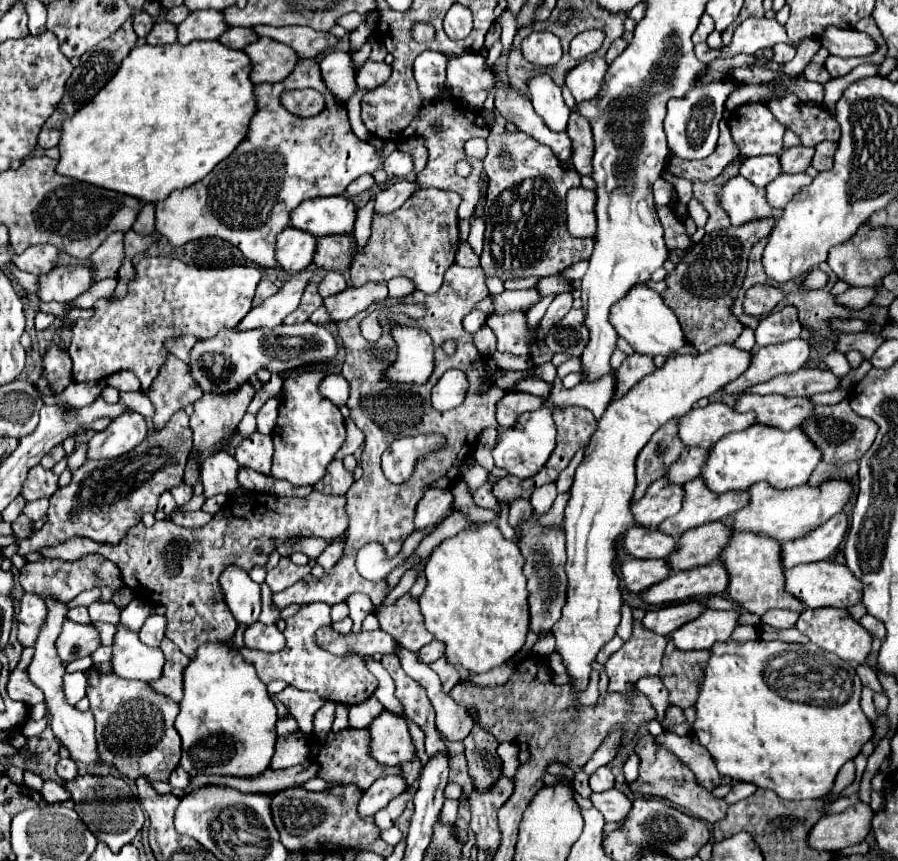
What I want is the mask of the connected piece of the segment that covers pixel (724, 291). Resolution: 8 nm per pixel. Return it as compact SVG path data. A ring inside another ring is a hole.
M760 219L740 227L706 233L704 239L694 243L666 275L666 289L660 297L676 313L686 341L694 345L698 353L706 353L714 345L734 343L740 337L744 325L730 313L730 305L742 287L752 245L768 237L772 227L774 219Z

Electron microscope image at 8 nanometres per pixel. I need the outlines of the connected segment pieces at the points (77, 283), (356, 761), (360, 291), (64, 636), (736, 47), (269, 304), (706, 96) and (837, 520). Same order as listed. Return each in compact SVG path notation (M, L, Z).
M60 265L38 279L38 297L42 301L74 301L94 285L92 267Z
M346 729L342 733L330 733L326 745L318 745L316 737L310 735L310 759L320 765L318 777L326 779L332 785L348 785L354 783L360 789L368 789L376 779L384 775L396 775L400 773L400 767L384 767L382 763L376 763L368 755L368 729Z
M366 283L364 287L346 287L344 291L330 295L324 299L324 305L332 317L332 321L352 319L360 311L364 311L372 301L386 299L388 287L386 283Z
M70 619L64 621L56 651L64 663L92 655L100 647L100 637L92 625L80 625Z
M748 17L746 21L742 21L736 31L734 31L734 39L732 45L722 47L720 51L712 51L708 49L706 43L700 43L694 47L694 53L700 61L708 63L714 57L734 57L738 53L756 53L760 49L768 49L774 47L776 43L790 43L784 25L780 25L776 19L766 19L766 17Z
M302 271L288 279L288 283L272 297L268 297L262 305L254 307L238 325L238 329L256 329L256 327L278 327L286 315L290 315L298 305L304 293L306 283L312 279L314 273Z
M718 81L704 87L692 87L682 99L668 101L668 115L664 119L664 131L668 135L668 147L674 157L680 159L704 159L712 155L718 141L718 121L724 113L724 101L736 89L732 81Z
M846 513L834 515L828 523L824 523L816 531L800 539L782 543L782 565L790 569L802 563L816 563L834 557L834 553L838 553L846 537L846 531L848 531Z

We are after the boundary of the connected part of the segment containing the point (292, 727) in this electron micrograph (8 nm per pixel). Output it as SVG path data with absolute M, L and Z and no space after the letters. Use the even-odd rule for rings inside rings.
M288 713L286 717L280 717L278 723L276 723L276 731L278 731L278 735L286 735L286 733L294 733L294 731L298 731L298 727L296 727L296 719L292 719L290 713Z

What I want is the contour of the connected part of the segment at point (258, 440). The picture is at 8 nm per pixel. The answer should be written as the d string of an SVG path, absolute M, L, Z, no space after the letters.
M254 433L252 437L244 439L240 443L240 447L236 449L236 461L244 467L250 467L262 475L270 475L270 463L272 463L272 437L270 435L262 435L262 433Z

